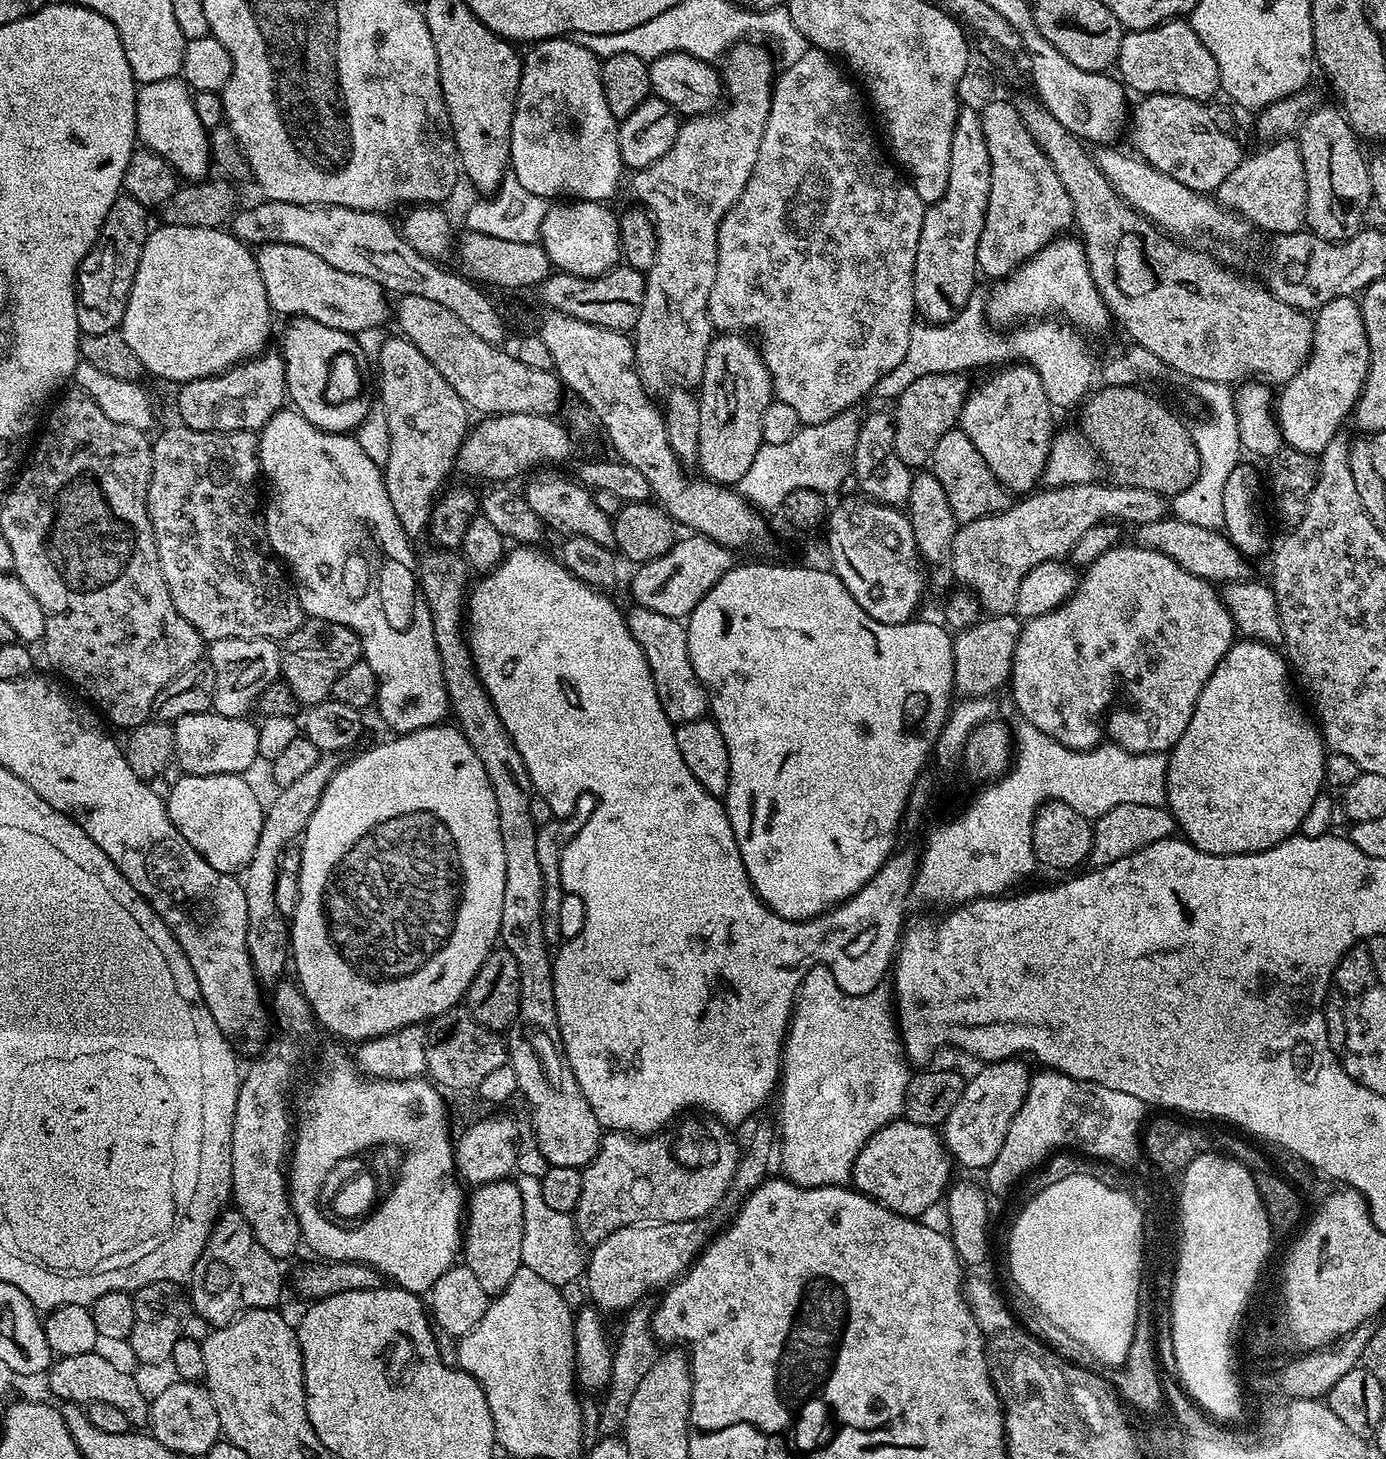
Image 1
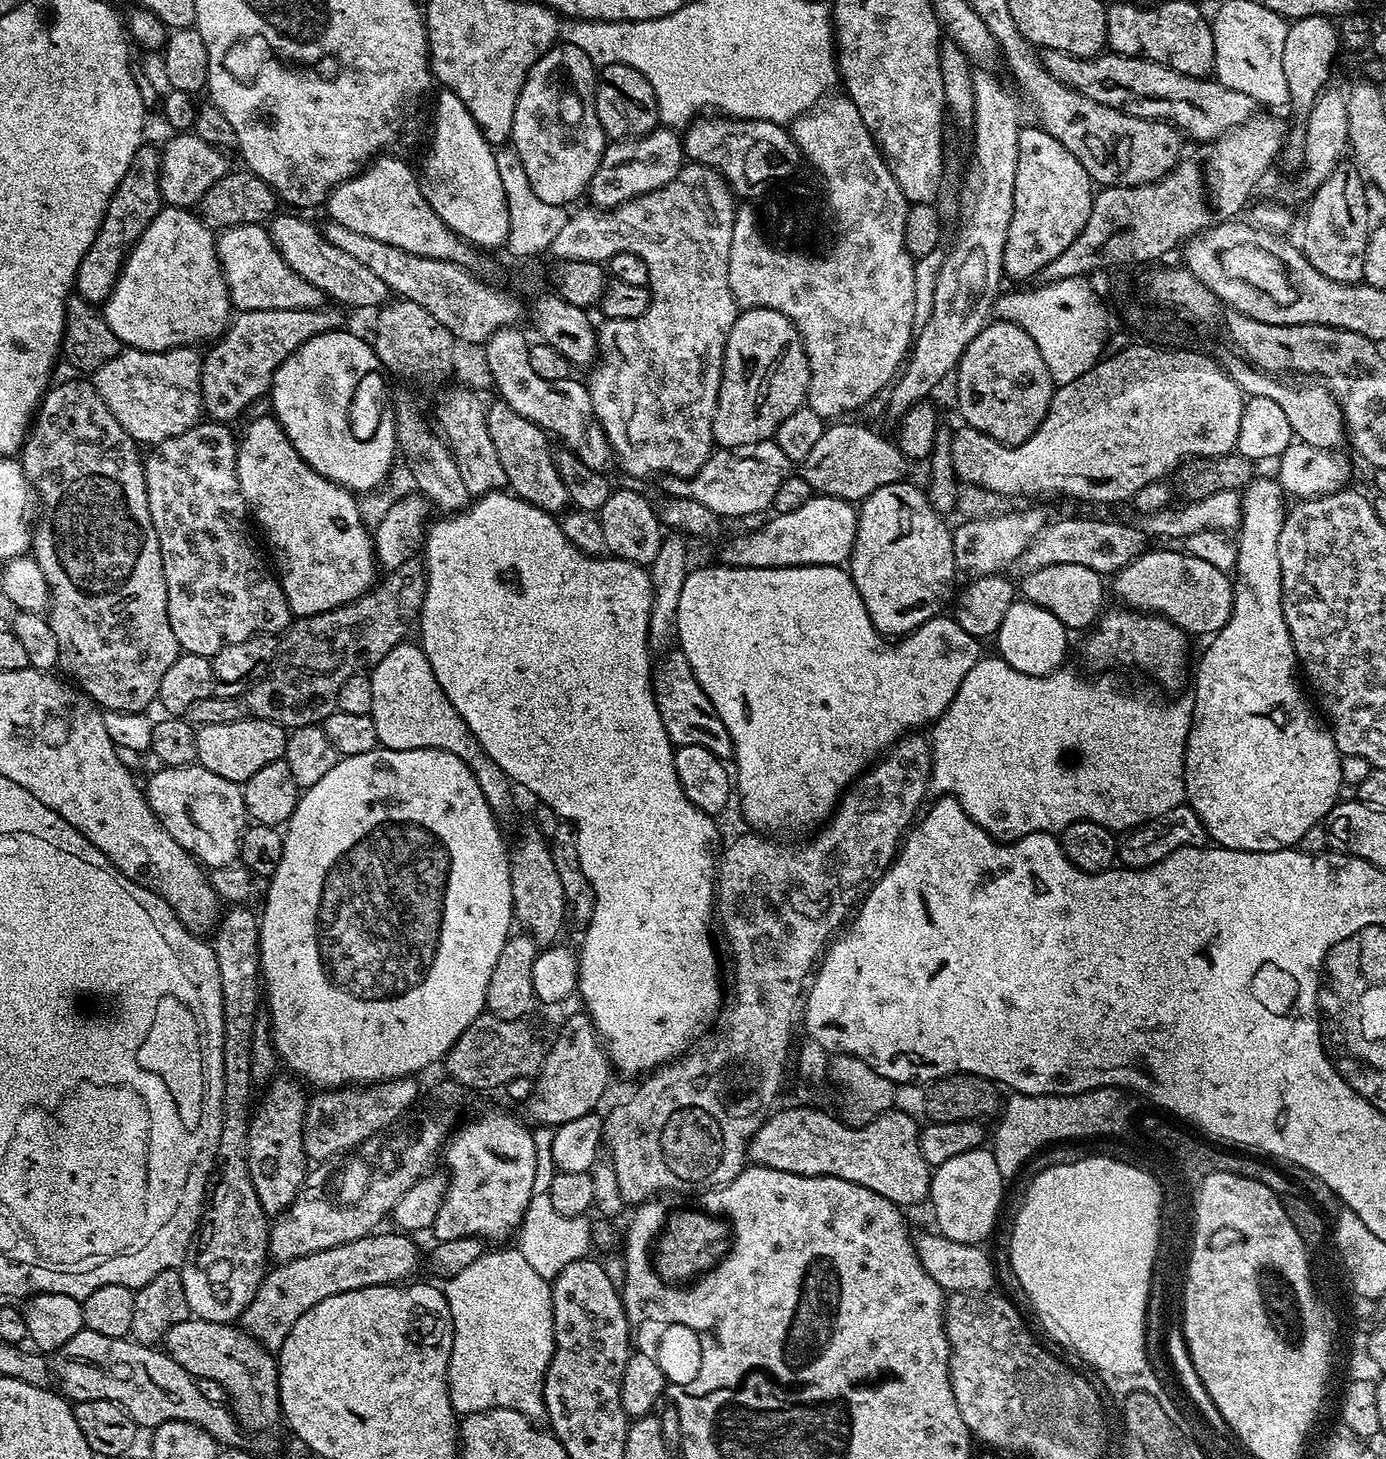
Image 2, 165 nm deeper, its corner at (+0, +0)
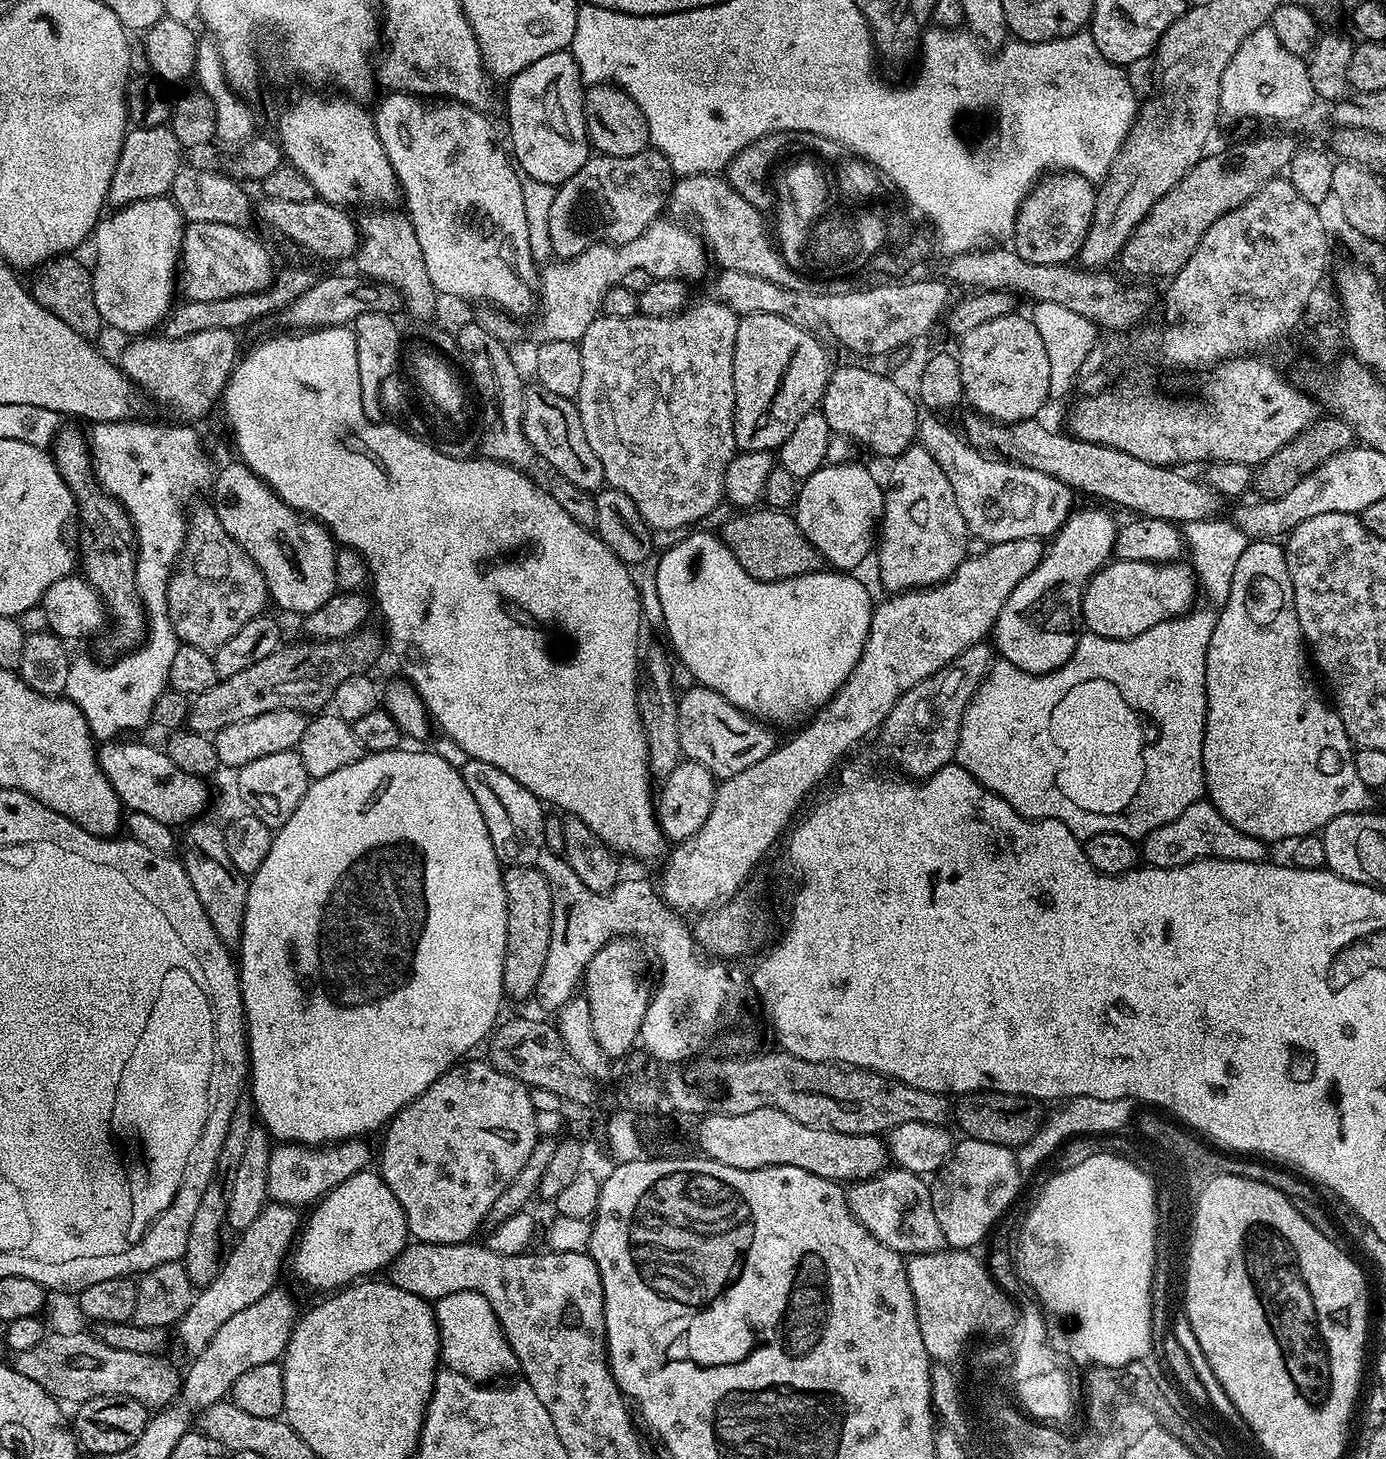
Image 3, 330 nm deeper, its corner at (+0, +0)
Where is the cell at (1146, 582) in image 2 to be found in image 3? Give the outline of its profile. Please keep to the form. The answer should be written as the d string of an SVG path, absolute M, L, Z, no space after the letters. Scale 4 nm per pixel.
M1113 559L1099 568L1084 587L1080 619L1091 635L1129 640L1150 630L1150 626L1158 626L1158 622L1192 611L1197 603L1196 592L1198 596L1198 577L1187 563L1155 564Z

